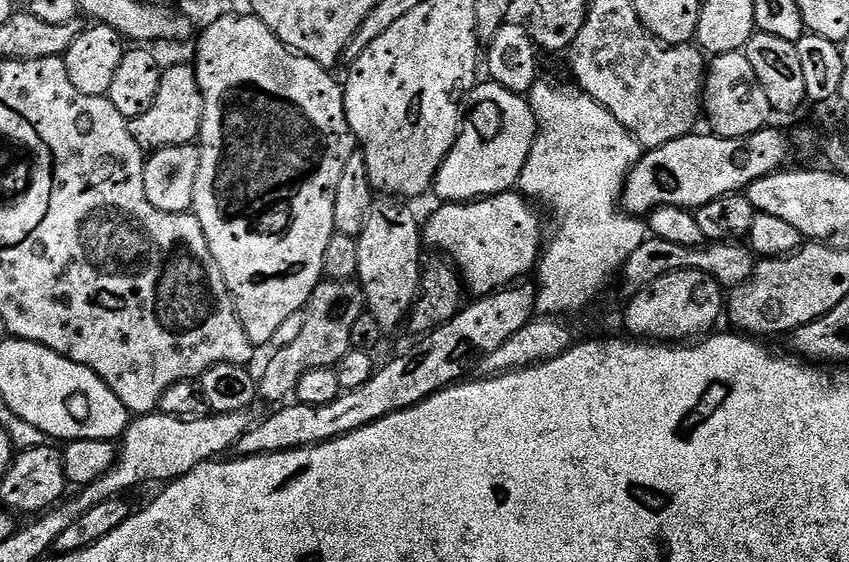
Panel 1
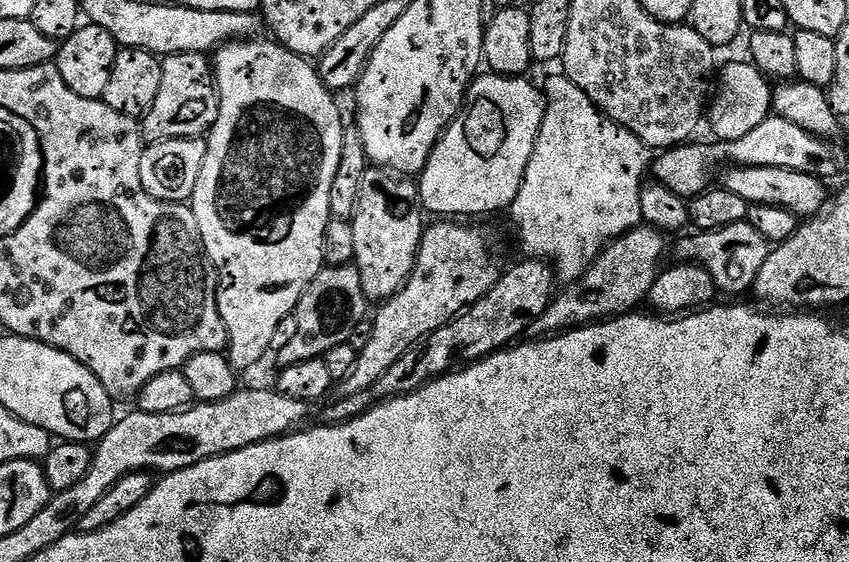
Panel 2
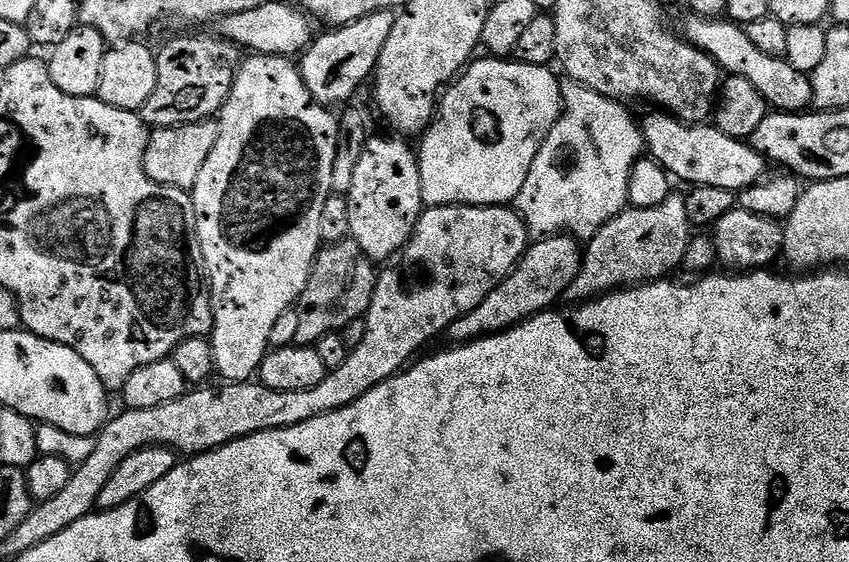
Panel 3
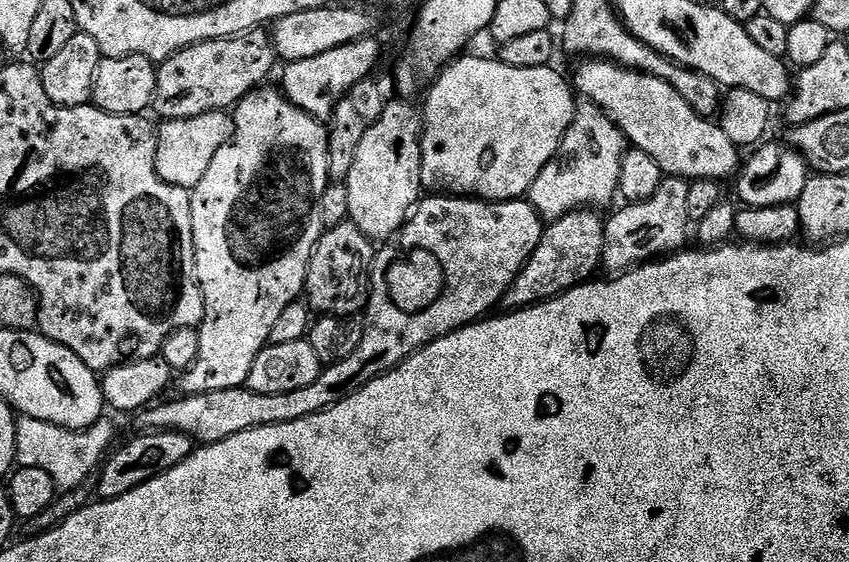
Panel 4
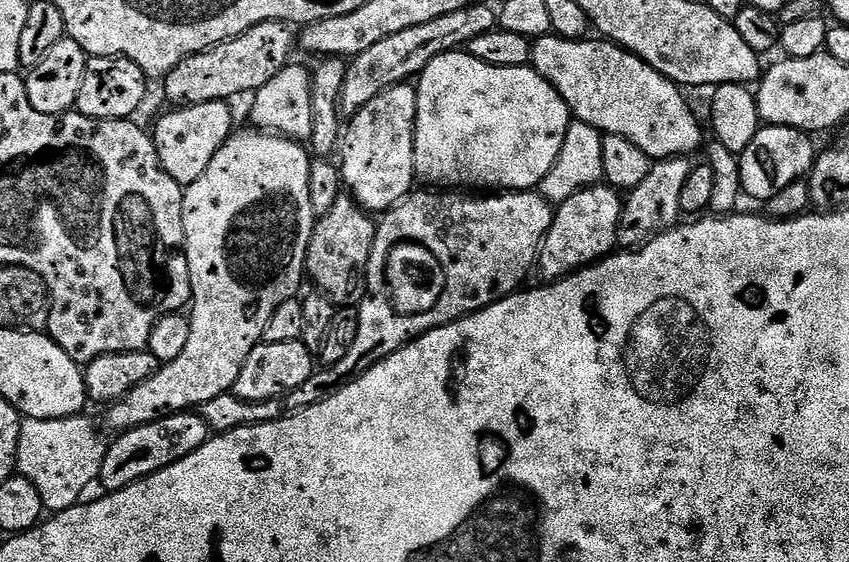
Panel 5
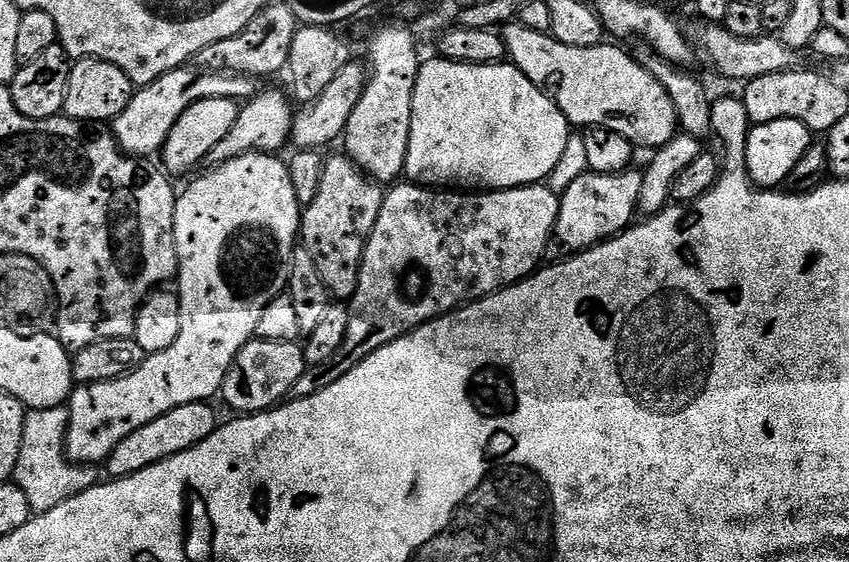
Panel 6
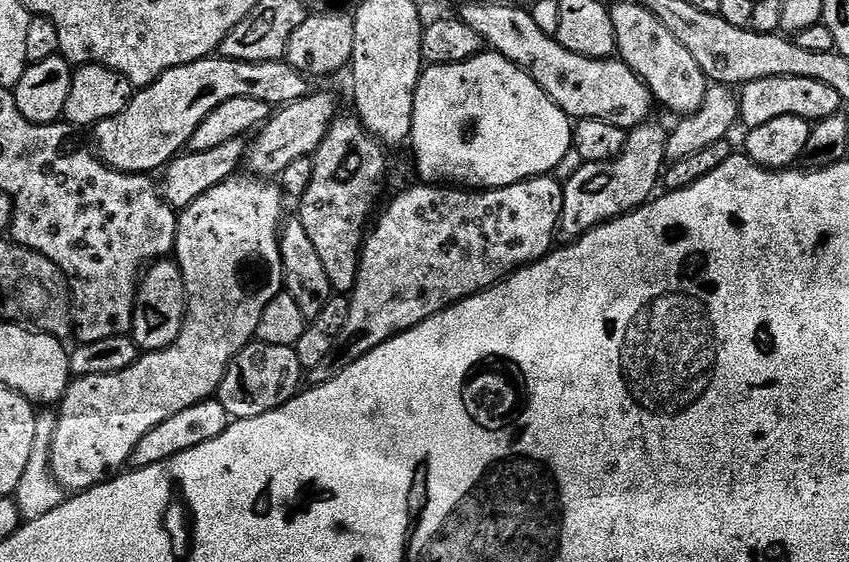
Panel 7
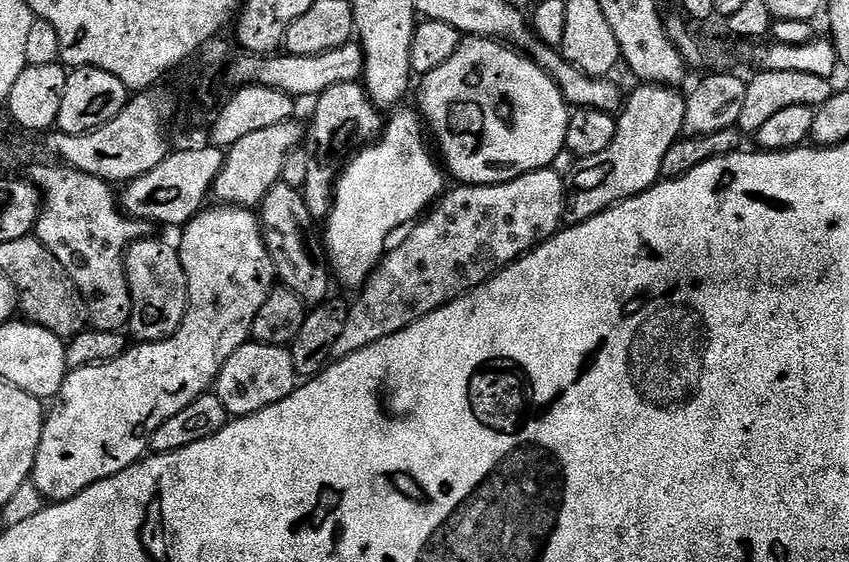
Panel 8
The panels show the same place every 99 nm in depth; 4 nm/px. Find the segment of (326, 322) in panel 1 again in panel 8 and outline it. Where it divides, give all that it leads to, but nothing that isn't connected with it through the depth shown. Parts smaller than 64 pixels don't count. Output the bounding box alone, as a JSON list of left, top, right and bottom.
[302,82,386,221]

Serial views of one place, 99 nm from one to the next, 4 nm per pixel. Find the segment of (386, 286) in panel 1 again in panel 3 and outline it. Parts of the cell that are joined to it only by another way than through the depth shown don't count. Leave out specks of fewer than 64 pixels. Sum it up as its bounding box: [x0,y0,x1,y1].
[348,135,425,262]

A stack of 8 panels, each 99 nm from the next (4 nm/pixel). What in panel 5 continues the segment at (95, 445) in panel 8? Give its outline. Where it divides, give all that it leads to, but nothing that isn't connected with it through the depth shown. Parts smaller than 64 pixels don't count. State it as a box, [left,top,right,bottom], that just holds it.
[107,130,318,433]

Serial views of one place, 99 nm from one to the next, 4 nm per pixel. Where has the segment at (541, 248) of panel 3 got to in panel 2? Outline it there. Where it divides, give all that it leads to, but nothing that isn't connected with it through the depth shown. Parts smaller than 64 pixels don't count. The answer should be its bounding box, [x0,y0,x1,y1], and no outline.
[322,258,558,424]

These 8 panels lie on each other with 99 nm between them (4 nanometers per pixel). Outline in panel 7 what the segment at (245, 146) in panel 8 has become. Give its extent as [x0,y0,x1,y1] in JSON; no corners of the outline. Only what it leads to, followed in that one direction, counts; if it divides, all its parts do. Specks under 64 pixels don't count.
[246,92,338,178]

